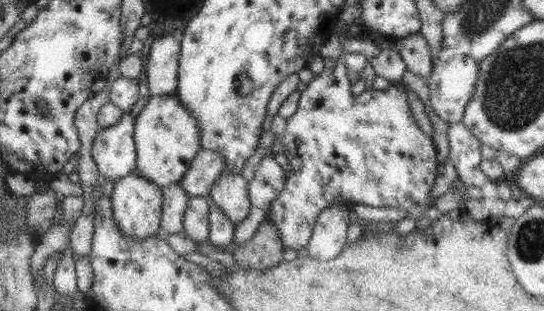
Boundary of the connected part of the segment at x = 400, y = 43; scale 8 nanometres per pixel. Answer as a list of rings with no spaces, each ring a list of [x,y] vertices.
[[[419,31],[391,41],[393,48],[399,51],[400,57],[407,65],[408,71],[424,78],[431,74],[434,57],[426,38]]]

